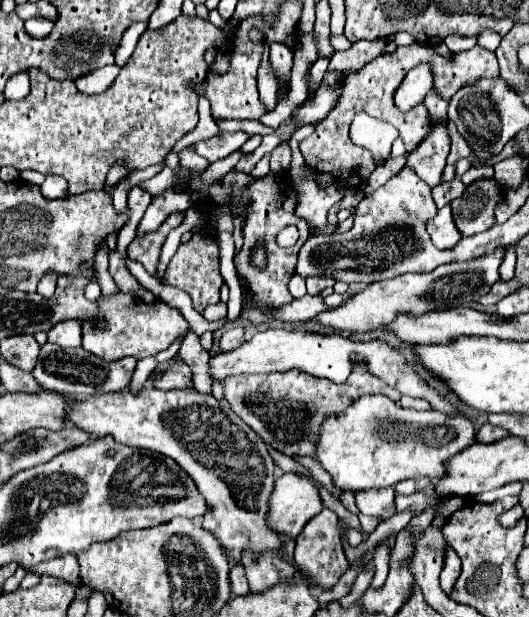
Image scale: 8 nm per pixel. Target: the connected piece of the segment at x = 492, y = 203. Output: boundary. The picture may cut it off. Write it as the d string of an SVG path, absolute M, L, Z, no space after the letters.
M478 180L470 184L458 200L452 200L452 216L462 236L474 236L496 224L494 208L500 200L500 186L494 180Z

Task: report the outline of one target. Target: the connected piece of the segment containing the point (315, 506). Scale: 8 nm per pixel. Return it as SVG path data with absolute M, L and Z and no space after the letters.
M282 474L268 500L268 528L284 538L296 538L304 524L322 510L318 488L298 474Z

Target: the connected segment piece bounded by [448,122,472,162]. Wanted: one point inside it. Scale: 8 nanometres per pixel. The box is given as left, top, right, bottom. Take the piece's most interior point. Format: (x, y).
(458, 149)

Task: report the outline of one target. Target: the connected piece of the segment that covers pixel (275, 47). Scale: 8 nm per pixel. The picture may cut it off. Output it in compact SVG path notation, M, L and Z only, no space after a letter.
M272 42L270 44L270 64L272 72L276 76L284 76L284 80L290 78L290 68L292 68L292 50L282 44L282 42Z

